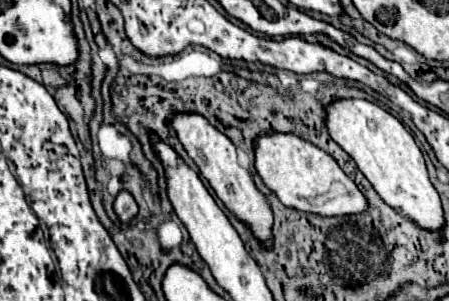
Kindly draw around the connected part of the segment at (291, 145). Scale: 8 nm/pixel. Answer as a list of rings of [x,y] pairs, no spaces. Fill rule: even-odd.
[[[273,134],[261,136],[255,142],[255,168],[265,186],[287,206],[317,216],[351,216],[363,214],[369,208],[367,198],[357,184],[339,168],[339,164],[321,148],[301,140],[299,136]]]

